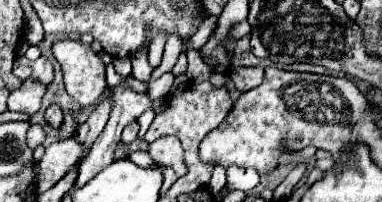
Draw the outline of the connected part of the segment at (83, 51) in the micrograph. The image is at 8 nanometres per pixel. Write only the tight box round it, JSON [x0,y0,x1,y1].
[53,39,107,107]

